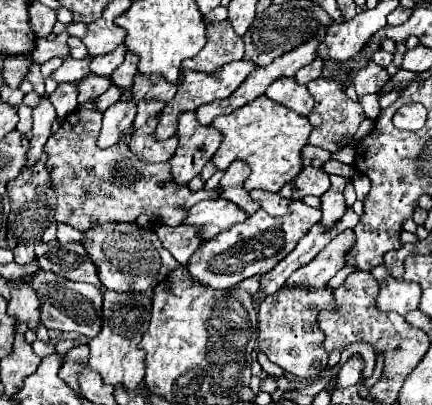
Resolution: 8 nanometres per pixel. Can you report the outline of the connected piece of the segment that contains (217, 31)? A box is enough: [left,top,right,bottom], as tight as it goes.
[182,20,244,72]

